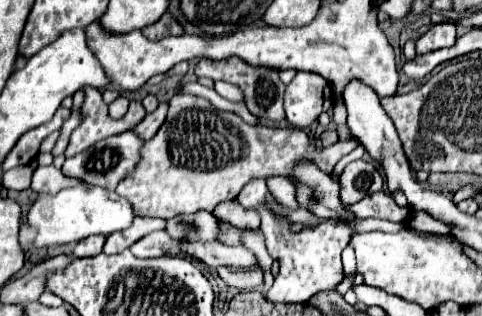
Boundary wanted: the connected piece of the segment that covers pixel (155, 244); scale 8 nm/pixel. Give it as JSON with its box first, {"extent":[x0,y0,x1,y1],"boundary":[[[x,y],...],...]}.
{"extent":[130,231,186,259],"boundary":[[[156,231],[156,233],[150,233],[150,235],[142,237],[140,241],[136,241],[130,247],[130,251],[136,257],[142,257],[142,259],[146,259],[146,257],[162,257],[162,255],[178,255],[178,253],[184,253],[186,255],[186,251],[182,251],[182,249],[180,251],[172,251],[170,249],[170,243],[164,245],[162,231]]]}

